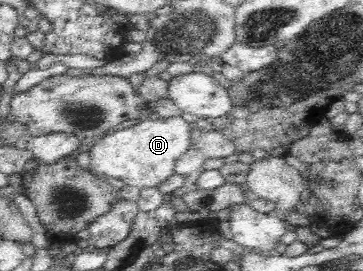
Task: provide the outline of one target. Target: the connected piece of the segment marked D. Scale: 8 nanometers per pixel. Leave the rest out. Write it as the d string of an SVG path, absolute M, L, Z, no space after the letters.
M144 115L143 121L138 121L136 125L104 135L94 143L88 150L91 160L88 169L94 175L104 174L122 180L128 186L157 188L174 175L176 161L193 147L193 129L195 125L182 117L149 119Z

